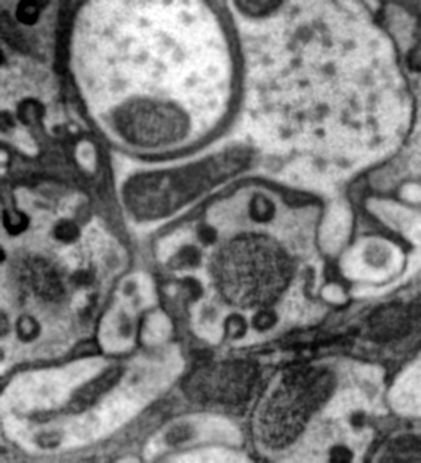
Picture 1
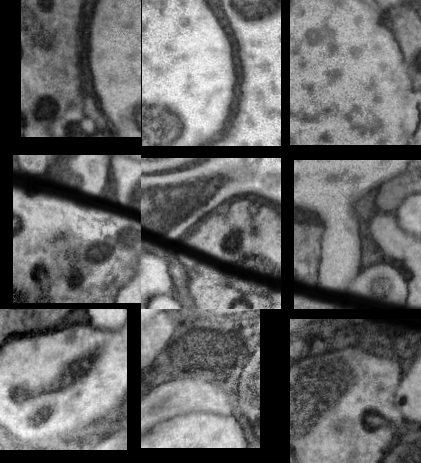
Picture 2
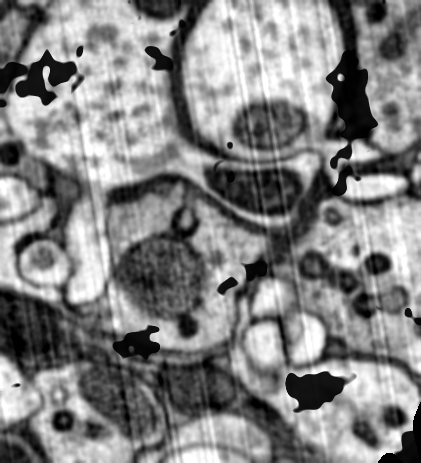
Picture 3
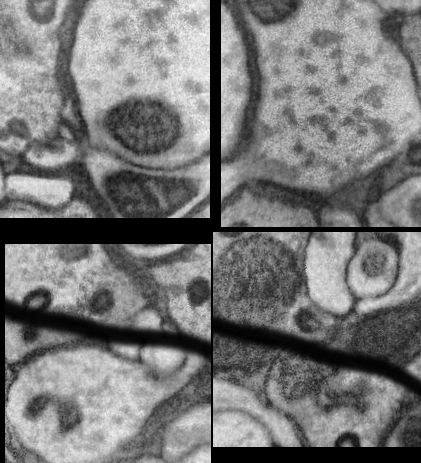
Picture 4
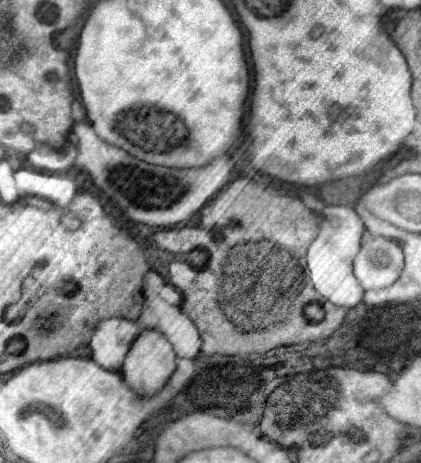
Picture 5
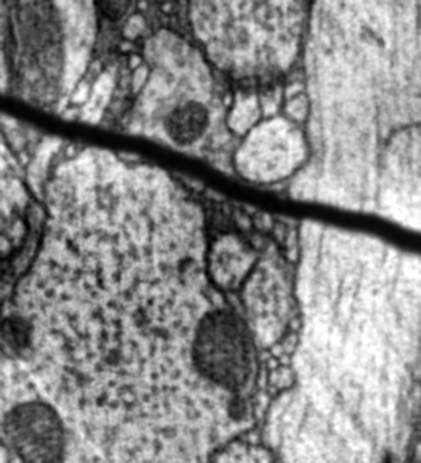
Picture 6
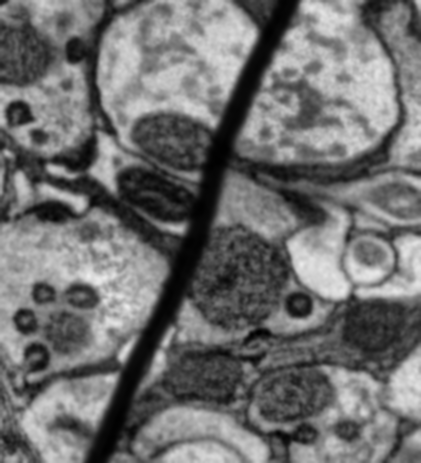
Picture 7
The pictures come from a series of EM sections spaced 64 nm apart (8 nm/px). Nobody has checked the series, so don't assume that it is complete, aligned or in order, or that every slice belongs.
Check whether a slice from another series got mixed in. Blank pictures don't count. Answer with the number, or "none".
6

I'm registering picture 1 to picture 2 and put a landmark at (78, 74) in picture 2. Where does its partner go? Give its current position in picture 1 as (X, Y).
(61, 80)

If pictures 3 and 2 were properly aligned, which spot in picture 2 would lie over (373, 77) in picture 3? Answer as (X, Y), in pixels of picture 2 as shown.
(64, 70)

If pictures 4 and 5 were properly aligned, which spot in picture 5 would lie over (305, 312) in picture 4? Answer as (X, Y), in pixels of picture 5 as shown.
(312, 304)

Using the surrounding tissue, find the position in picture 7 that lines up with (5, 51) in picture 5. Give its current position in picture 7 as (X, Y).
(21, 59)

